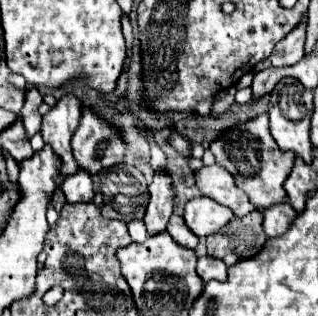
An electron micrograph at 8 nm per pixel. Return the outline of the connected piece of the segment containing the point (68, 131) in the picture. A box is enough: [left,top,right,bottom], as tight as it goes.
[41,94,81,182]

